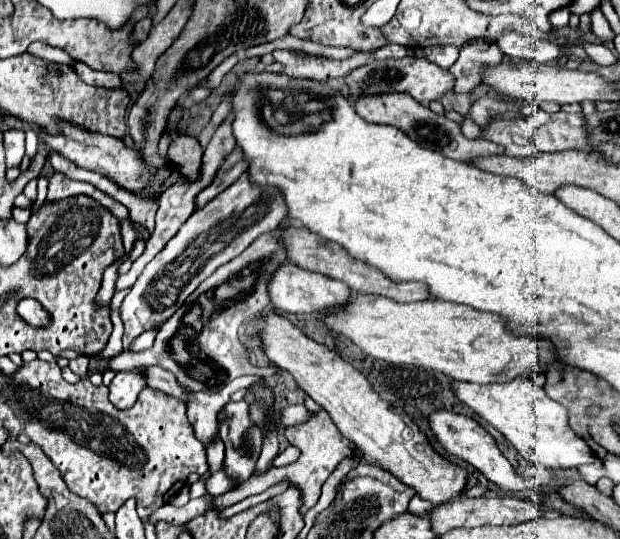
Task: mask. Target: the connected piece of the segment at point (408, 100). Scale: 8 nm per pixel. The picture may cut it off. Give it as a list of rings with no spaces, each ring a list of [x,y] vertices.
[[[380,93],[380,95],[362,95],[354,99],[354,109],[360,117],[364,117],[370,123],[384,123],[384,125],[392,125],[398,127],[400,131],[404,131],[412,141],[420,143],[422,147],[428,147],[432,151],[438,151],[450,159],[456,161],[464,161],[468,163],[470,159],[478,157],[478,155],[496,155],[496,153],[504,153],[502,145],[496,145],[492,141],[484,141],[484,139],[466,139],[460,131],[460,125],[456,125],[454,121],[440,117],[436,113],[432,113],[428,107],[420,105],[418,101],[412,101],[412,97],[408,93]]]

